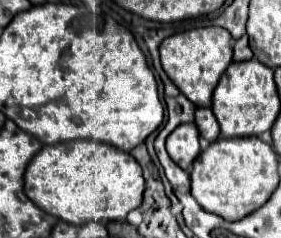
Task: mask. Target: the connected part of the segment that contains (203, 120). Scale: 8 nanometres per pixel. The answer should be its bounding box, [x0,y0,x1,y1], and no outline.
[195,108,219,142]

